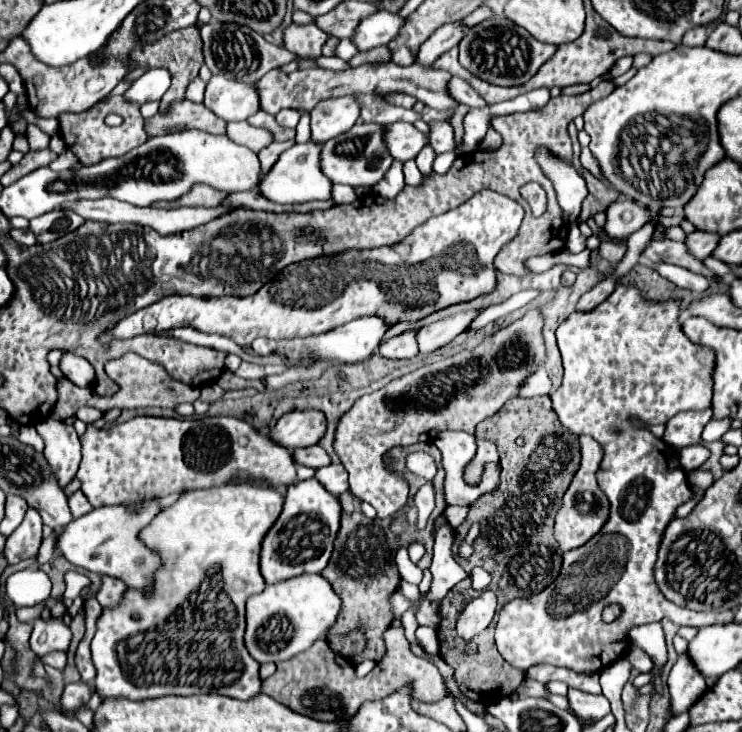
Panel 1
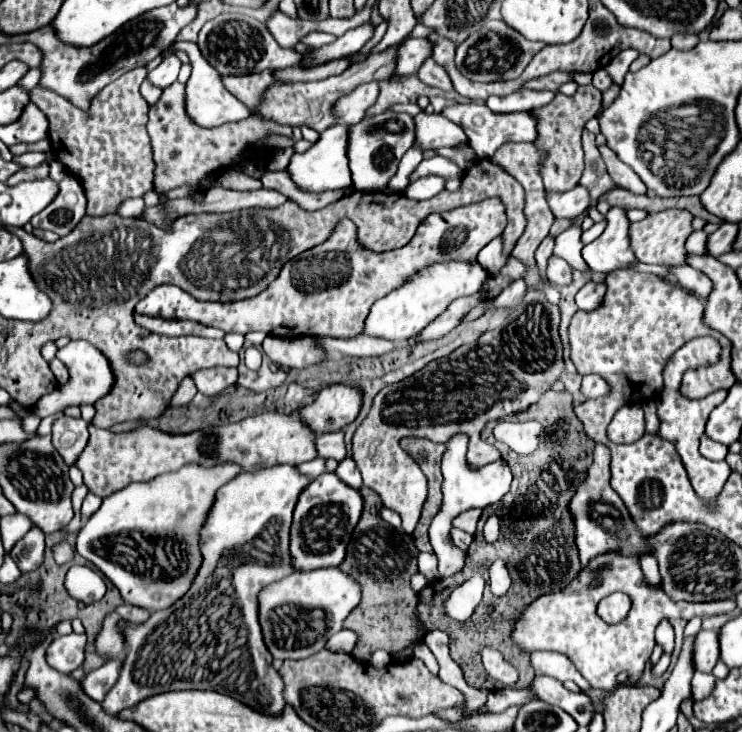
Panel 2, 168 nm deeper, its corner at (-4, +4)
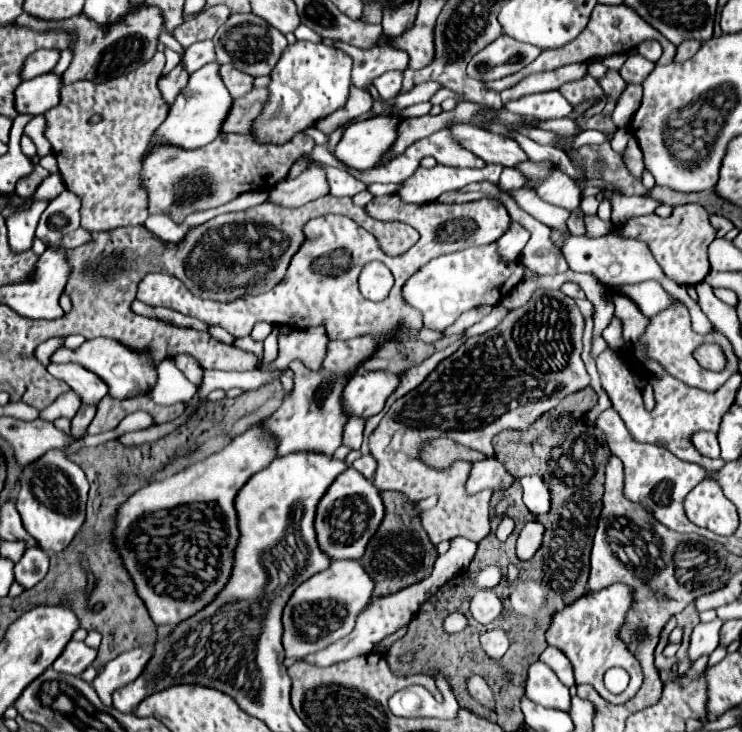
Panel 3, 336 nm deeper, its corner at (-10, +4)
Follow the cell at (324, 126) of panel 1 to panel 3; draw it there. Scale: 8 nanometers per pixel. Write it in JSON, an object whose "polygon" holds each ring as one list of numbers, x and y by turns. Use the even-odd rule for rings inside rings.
{"polygon":[[388,72,388,74,382,74,378,76,374,82,372,82,376,94,382,98,382,100,390,100,394,96,398,96,400,92,400,86,402,86,402,72]]}

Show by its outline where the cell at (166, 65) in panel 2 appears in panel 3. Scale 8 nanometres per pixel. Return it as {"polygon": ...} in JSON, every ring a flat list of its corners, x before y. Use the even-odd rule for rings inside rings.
{"polygon":[[204,40,204,42,196,42,190,48,186,48,180,66,188,74,192,74,194,70,198,70,200,66,204,66,206,62,212,62,212,60,216,60,214,50,212,50,212,40]]}

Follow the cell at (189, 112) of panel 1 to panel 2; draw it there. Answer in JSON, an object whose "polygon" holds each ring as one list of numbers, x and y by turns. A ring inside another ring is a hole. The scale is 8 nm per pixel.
{"polygon":[[174,82,168,86,160,100,150,108,148,134,154,156,154,190,158,194,166,194,178,186,200,186,204,178,212,174,220,174,220,170,228,170,234,166,236,158,248,156,256,158,256,162,268,162,272,150,268,146,260,146,266,136,292,136,290,126,280,126,276,122,266,122,258,116,250,116,246,120,218,126,218,128,200,128,196,126,184,108,184,84]]}

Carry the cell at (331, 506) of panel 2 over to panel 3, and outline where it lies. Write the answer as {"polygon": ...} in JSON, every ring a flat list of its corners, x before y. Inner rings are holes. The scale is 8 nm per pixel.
{"polygon":[[348,468,330,484,326,494,318,502,314,518,316,542,320,550,332,560,360,560,368,538,372,538,372,534,376,532,376,526,380,524,382,516,384,506,380,492,360,472]]}

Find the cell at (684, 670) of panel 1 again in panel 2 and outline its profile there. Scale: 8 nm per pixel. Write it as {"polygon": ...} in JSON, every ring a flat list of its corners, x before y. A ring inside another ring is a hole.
{"polygon":[[700,630,694,642,694,666,702,672,712,672,718,662,718,632]]}

